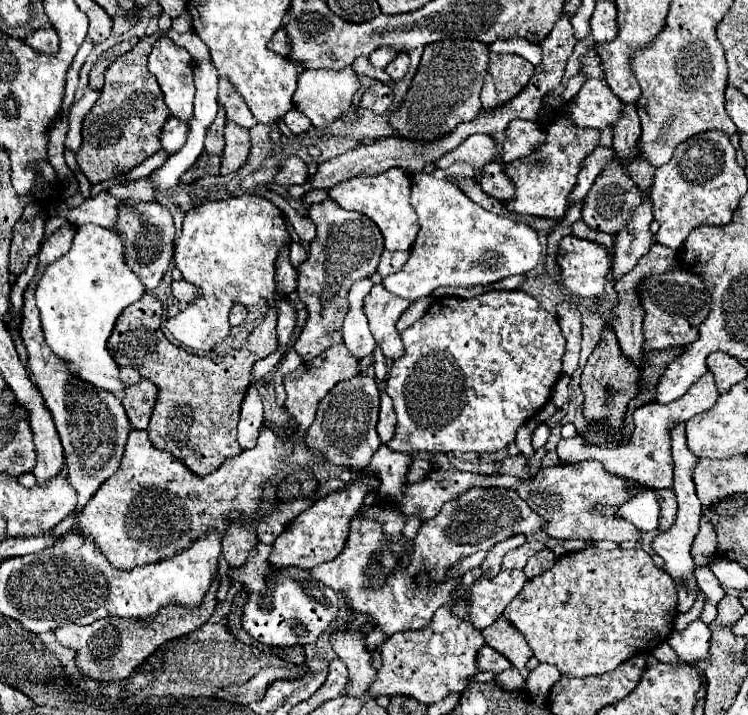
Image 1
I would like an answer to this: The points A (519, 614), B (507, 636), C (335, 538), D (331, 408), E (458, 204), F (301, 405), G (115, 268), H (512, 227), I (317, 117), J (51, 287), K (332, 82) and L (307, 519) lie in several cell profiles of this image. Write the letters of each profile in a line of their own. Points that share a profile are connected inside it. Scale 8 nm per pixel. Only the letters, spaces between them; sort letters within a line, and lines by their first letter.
A
B
C L
D
E H
F
G J
I K

